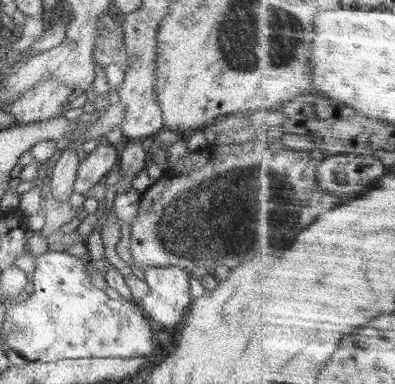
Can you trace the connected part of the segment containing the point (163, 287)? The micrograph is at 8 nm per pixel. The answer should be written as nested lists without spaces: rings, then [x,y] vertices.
[[[144,267],[149,291],[140,300],[139,307],[155,327],[173,330],[194,298],[190,294],[190,275],[180,267]]]

